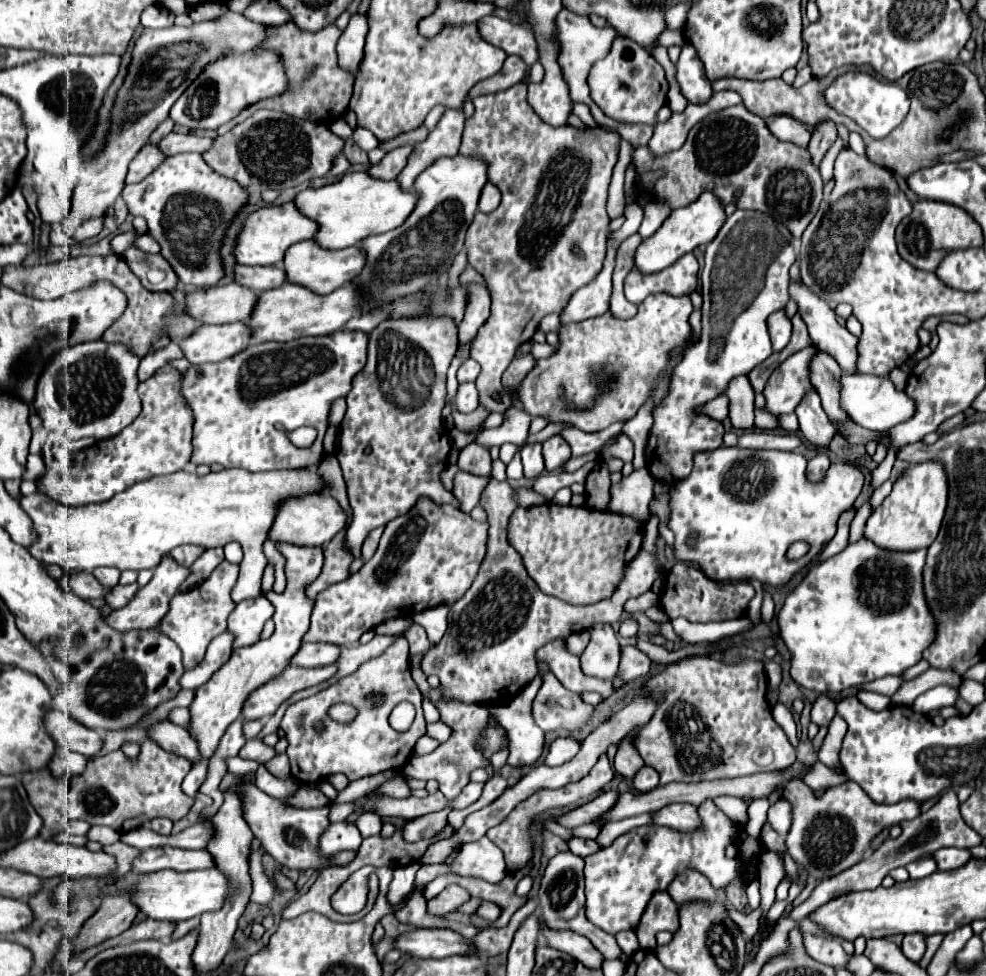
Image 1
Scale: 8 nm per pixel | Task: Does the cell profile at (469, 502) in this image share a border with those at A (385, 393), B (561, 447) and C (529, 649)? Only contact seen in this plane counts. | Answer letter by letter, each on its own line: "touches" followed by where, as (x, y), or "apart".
A: touches (457, 498)
B: apart
C: touches (482, 490)

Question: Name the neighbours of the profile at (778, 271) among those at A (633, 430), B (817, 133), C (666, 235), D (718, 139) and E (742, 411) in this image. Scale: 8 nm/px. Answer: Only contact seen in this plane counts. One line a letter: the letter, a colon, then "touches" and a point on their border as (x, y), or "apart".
A: touches (649, 433)
B: apart
C: touches (718, 231)
D: touches (783, 224)
E: touches (731, 379)

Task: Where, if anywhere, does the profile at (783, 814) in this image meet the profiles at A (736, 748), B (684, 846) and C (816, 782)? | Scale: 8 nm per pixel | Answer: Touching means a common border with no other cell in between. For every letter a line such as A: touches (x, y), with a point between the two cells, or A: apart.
A: apart
B: apart
C: apart

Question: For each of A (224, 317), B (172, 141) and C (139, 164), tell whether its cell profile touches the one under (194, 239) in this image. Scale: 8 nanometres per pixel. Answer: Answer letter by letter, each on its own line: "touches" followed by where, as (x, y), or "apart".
A: touches (204, 287)
B: touches (184, 152)
C: touches (147, 175)

